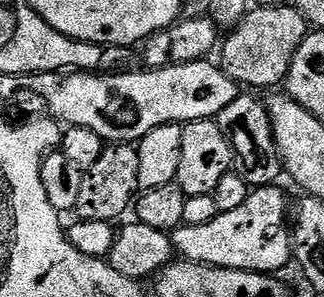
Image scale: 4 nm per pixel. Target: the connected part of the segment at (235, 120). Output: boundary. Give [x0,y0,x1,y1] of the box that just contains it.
[216,94,283,189]

